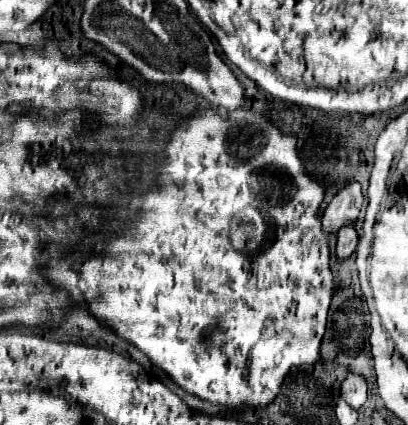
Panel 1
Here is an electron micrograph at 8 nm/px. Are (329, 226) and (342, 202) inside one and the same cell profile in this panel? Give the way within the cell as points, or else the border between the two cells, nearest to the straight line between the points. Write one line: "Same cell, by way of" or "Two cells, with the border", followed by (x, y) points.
Same cell, by way of (334, 224)

